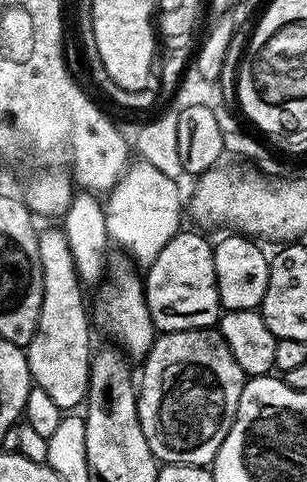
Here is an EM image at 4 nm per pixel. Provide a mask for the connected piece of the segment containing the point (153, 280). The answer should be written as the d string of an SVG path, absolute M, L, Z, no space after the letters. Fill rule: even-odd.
M178 231L159 251L159 259L147 266L144 274L145 298L151 311L154 330L174 333L188 329L207 329L218 324L223 312L215 283L213 245L200 232Z

